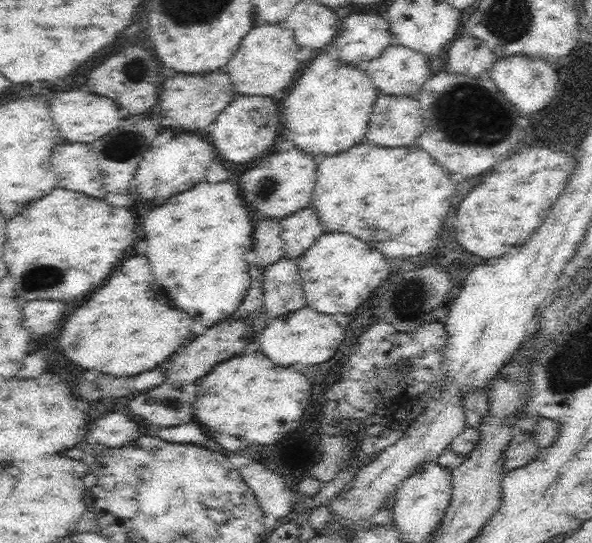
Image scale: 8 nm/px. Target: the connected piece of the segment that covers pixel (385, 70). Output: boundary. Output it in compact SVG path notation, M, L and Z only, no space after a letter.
M395 42L364 66L380 93L414 96L431 74L427 54Z

